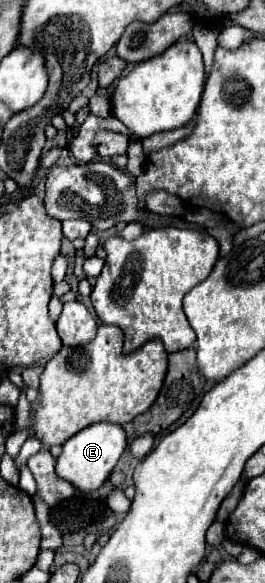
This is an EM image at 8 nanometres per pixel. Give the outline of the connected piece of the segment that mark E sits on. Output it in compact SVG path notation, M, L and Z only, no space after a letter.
M94 423L64 443L62 453L56 459L56 475L62 477L64 481L70 481L76 489L80 489L84 493L96 491L106 483L106 479L110 477L110 473L112 473L114 465L118 463L124 449L126 449L126 433L120 425L114 425L114 423L96 425Z

